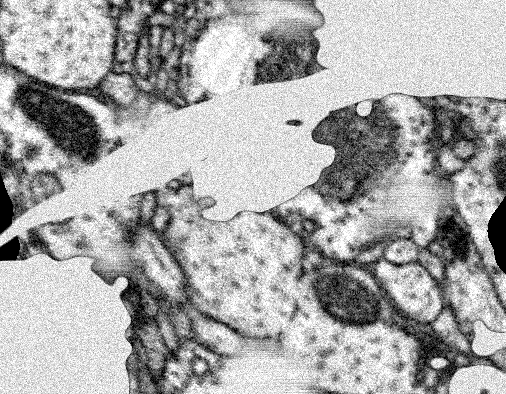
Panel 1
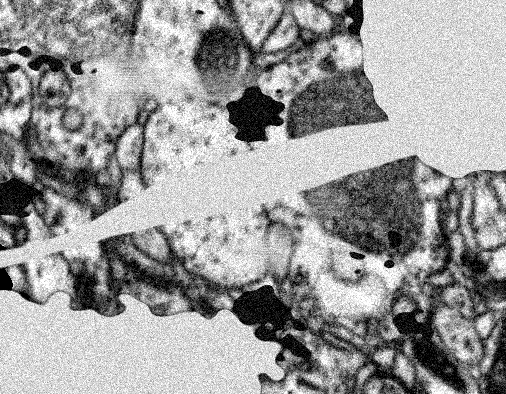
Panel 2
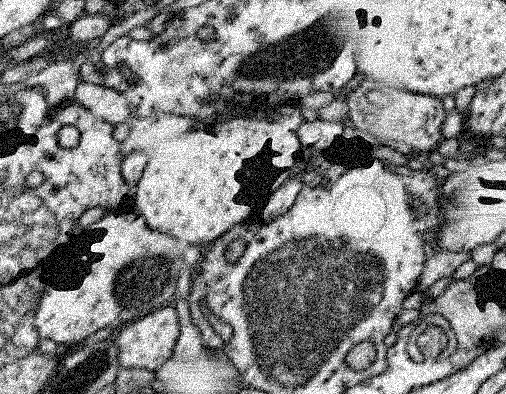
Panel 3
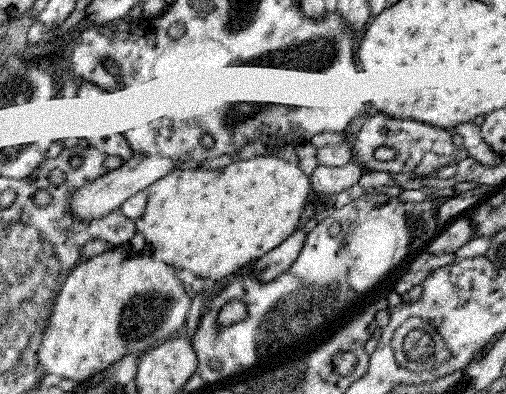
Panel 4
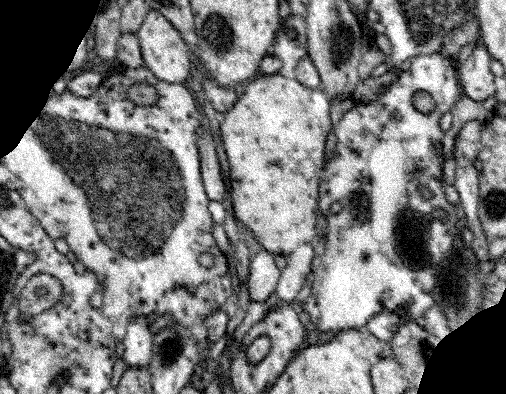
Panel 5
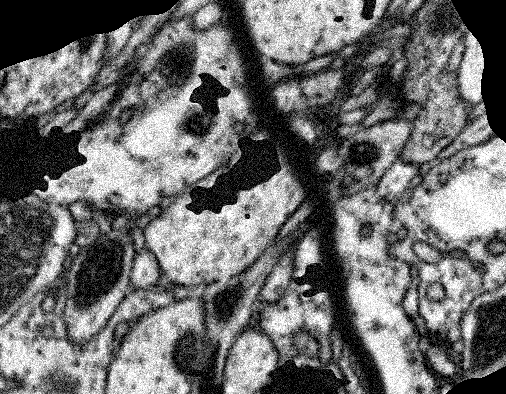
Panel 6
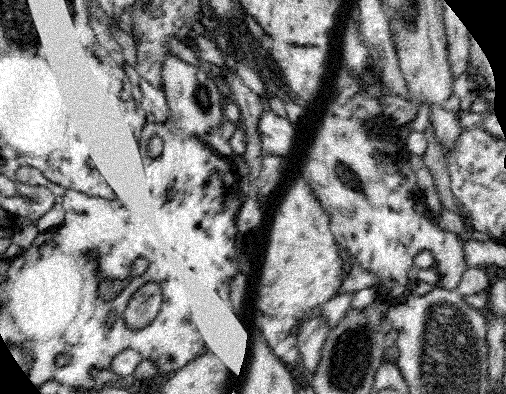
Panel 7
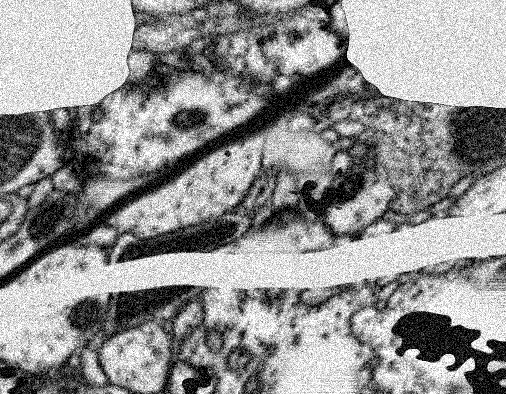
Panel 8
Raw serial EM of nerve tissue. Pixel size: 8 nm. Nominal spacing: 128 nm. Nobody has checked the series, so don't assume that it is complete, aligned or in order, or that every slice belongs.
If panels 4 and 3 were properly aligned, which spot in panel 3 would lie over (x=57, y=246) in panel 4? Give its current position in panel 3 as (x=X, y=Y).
(x=47, y=229)

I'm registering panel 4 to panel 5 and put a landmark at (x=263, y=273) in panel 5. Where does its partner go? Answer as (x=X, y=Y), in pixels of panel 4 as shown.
(x=332, y=191)

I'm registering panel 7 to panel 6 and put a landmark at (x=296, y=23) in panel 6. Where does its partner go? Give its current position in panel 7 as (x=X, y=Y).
(x=299, y=3)

